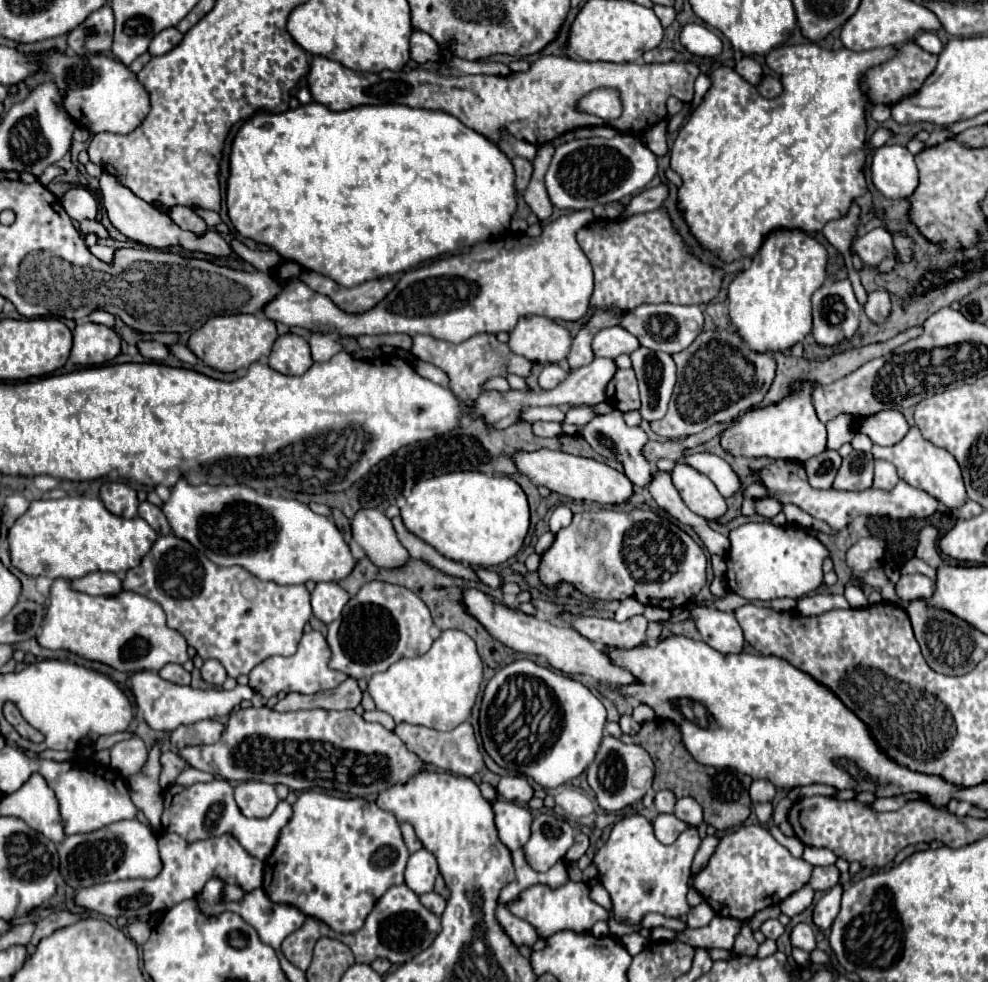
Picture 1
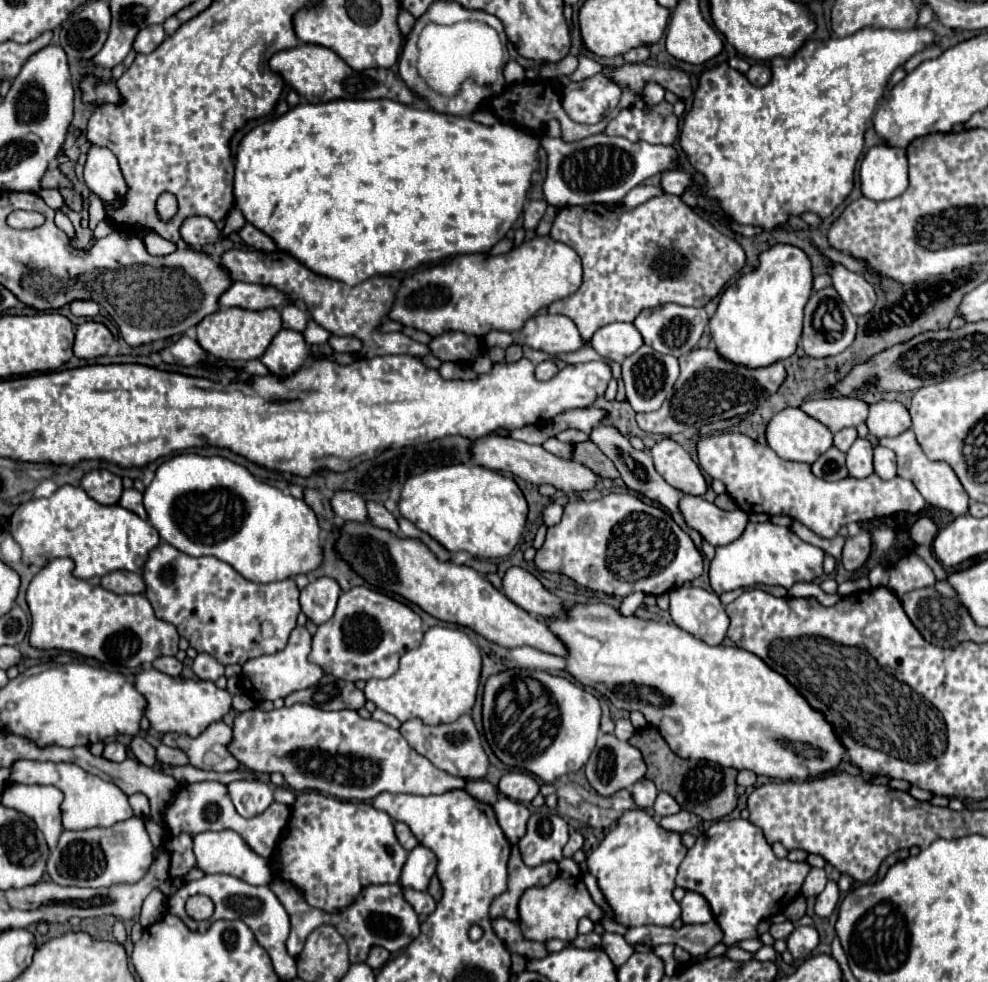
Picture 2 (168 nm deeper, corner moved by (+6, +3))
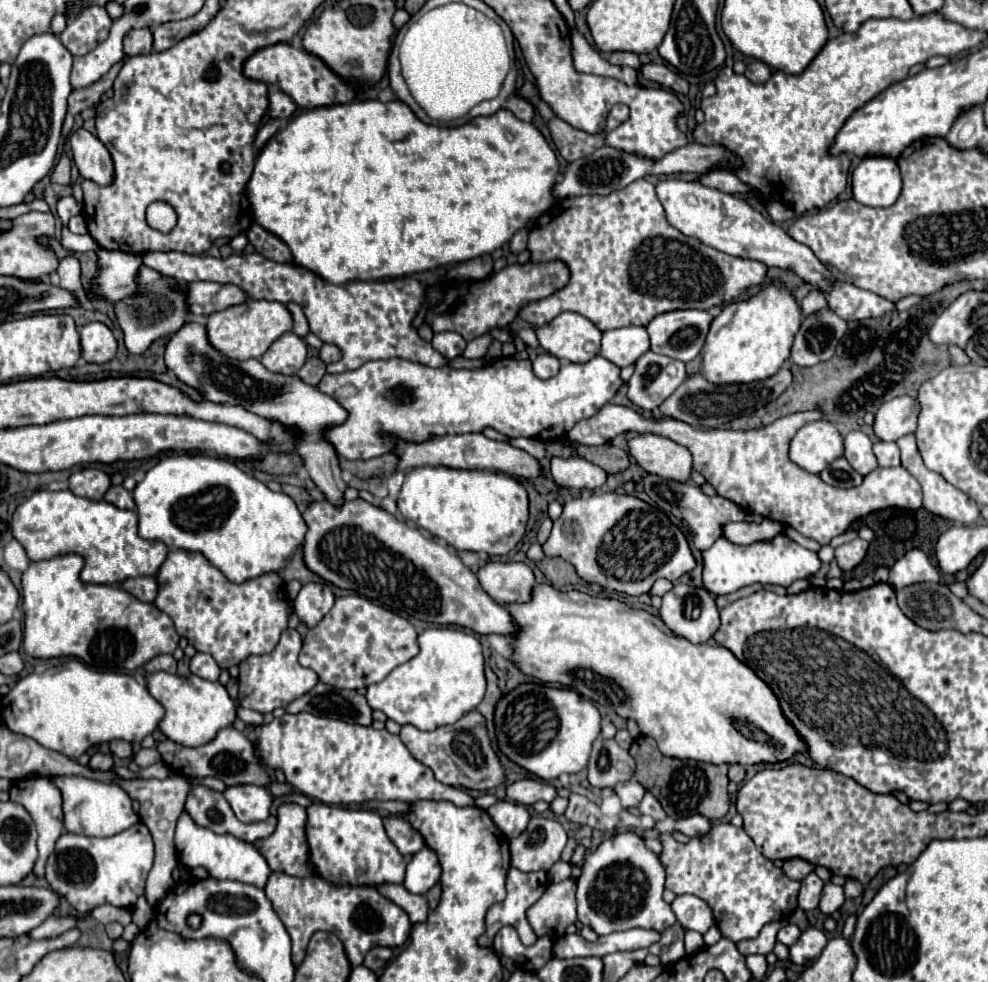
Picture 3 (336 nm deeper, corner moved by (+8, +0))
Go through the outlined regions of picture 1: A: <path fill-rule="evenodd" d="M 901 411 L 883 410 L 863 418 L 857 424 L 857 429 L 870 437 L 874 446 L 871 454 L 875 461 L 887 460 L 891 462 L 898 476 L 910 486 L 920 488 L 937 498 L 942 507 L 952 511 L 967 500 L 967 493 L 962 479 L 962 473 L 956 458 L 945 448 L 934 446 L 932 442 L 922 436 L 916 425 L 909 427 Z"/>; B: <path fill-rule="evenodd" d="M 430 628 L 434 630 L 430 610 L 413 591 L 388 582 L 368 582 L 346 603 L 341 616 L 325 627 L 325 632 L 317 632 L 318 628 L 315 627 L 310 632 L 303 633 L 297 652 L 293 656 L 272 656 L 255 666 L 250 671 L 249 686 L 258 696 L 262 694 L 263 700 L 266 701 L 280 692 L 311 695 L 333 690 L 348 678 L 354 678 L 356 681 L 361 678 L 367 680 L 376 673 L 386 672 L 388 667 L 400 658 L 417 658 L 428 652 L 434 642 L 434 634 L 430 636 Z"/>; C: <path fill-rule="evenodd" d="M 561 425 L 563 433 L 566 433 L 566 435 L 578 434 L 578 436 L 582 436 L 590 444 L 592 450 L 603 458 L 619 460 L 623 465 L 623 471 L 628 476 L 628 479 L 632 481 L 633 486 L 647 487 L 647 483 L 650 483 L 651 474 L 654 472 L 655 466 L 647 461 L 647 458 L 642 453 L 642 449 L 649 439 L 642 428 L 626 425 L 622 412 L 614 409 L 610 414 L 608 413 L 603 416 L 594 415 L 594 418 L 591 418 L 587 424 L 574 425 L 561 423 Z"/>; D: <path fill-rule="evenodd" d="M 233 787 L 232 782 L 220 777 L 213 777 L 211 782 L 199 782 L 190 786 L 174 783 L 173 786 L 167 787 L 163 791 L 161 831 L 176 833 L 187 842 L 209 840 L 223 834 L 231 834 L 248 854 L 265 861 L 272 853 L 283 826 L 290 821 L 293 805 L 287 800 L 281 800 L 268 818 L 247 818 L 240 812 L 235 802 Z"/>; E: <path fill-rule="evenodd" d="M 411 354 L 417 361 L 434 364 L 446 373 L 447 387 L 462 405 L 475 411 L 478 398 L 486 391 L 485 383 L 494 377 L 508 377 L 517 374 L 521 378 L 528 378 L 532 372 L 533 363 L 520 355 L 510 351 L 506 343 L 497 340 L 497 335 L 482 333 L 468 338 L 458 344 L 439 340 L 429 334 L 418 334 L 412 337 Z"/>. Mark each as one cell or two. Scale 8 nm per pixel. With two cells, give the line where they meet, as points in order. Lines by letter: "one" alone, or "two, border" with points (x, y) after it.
A: two, border (909, 427), (896, 443), (887, 446), (874, 445)
B: two, border (325, 632), (324, 637), (331, 652), (328, 663), (334, 669), (343, 671), (349, 677)
C: one
D: one
E: one

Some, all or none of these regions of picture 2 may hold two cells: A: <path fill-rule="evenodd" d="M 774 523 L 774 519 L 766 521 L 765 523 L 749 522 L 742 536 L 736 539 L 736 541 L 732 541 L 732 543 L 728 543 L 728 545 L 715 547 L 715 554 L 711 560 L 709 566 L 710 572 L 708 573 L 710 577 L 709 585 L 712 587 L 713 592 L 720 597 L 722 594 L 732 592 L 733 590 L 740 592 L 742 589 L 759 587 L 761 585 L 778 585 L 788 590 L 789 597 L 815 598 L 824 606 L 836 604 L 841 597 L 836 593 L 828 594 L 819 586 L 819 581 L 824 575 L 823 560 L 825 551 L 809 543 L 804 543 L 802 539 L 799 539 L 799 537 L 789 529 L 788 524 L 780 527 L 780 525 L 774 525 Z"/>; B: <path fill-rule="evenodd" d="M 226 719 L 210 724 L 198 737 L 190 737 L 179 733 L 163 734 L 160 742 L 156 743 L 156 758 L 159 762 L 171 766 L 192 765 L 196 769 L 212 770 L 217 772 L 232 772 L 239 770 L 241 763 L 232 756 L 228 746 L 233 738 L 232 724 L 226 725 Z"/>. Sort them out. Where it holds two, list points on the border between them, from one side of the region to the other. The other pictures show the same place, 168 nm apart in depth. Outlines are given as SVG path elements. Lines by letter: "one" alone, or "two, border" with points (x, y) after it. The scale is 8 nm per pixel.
A: two, border (818, 581), (797, 581), (787, 589)
B: two, border (159, 742), (179, 748), (187, 757), (189, 763)

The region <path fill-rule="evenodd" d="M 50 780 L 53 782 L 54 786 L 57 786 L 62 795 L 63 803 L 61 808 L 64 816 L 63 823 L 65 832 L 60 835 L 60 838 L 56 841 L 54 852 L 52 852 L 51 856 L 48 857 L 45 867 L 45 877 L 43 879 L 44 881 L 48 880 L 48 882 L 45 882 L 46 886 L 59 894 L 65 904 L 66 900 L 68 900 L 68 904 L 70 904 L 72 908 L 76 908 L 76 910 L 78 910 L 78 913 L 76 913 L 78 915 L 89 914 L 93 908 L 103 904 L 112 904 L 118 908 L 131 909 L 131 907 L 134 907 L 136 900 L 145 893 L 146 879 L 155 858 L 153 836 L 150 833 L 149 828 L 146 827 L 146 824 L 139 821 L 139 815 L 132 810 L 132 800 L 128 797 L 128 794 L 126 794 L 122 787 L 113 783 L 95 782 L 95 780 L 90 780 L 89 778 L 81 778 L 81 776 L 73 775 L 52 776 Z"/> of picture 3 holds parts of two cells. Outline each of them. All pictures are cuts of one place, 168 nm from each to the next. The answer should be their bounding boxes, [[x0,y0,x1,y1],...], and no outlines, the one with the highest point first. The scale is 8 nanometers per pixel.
[[50,775,139,837],[44,821,155,915]]

